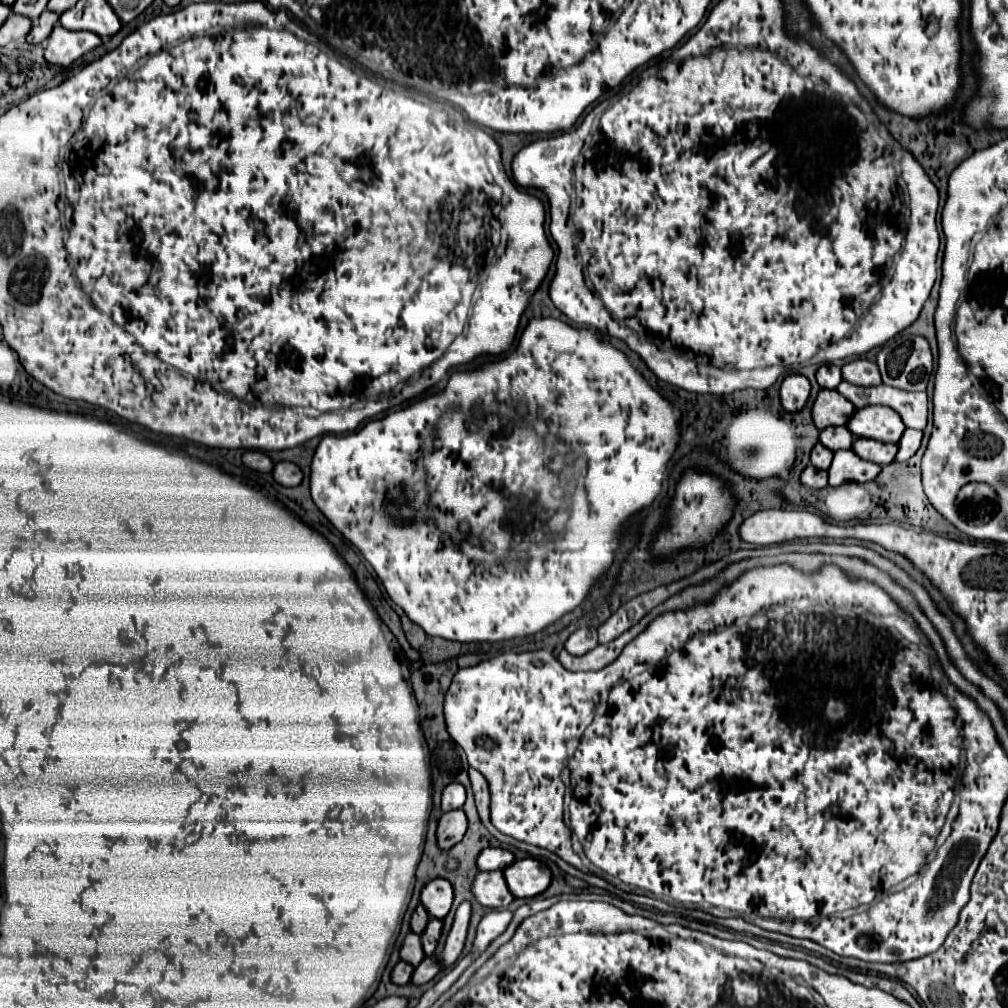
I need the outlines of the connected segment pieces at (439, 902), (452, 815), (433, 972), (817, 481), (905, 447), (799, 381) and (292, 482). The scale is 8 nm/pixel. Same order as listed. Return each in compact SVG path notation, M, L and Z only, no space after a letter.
M435 878L427 882L421 890L421 904L429 912L429 916L443 920L453 902L453 888L445 878Z
M463 810L445 812L437 822L437 846L441 850L453 848L457 842L461 842L465 830L467 830L467 816Z
M425 958L415 970L413 970L413 976L411 976L411 984L415 986L423 986L427 982L431 982L437 974L439 974L439 962L435 958Z
M807 466L801 472L801 484L807 488L825 488L827 486L827 472L821 472L813 466Z
M905 430L903 432L903 436L901 436L901 440L897 442L899 444L899 450L897 450L897 456L895 456L895 462L905 462L905 460L909 460L915 452L917 452L917 448L919 448L919 444L921 444L921 438L923 438L923 432L919 432L919 430Z
M791 374L781 384L781 406L785 412L799 412L811 392L811 384L801 374Z
M277 462L273 466L271 474L273 474L275 482L279 482L283 486L297 486L303 480L303 472L293 462Z

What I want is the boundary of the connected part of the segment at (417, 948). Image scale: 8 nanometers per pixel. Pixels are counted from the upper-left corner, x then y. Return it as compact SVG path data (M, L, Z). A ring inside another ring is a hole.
M409 932L409 934L405 936L405 940L403 940L403 946L401 946L401 950L399 950L399 956L401 956L401 960L405 960L407 964L417 966L417 964L425 958L423 948L421 948L421 938L419 938L417 934Z

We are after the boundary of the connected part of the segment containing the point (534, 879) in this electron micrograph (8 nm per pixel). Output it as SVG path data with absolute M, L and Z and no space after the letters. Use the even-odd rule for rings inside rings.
M537 858L515 860L503 870L503 876L515 898L533 898L551 884L549 868Z

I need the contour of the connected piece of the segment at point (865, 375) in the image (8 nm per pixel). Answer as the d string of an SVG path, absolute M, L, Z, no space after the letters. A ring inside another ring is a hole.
M853 360L845 364L843 368L843 380L855 386L879 386L881 384L881 374L875 362L869 360Z

